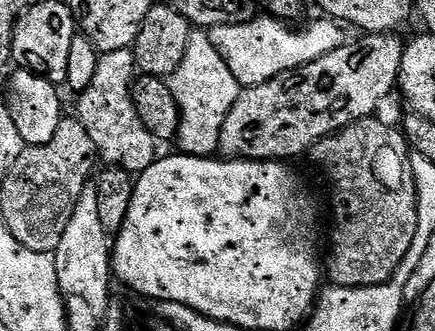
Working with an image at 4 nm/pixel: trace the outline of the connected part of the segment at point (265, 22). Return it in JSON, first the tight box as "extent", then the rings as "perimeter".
{"extent":[207,16,346,87],"perimeter":[[[257,16],[242,24],[226,24],[213,26],[207,31],[208,39],[218,48],[218,56],[226,60],[226,68],[234,72],[241,87],[257,86],[287,70],[297,70],[302,60],[311,60],[326,56],[326,52],[334,52],[345,45],[346,37],[341,23],[320,16],[317,22],[309,24],[305,30],[291,30],[279,18]]]}

